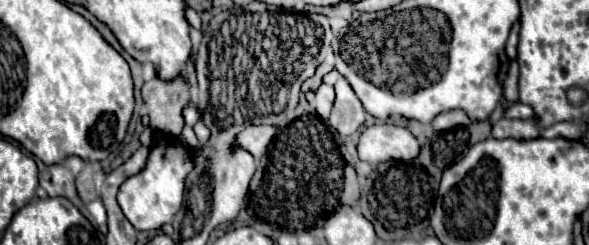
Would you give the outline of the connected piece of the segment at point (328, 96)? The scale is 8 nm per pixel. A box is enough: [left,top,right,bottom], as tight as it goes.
[316,85,334,121]

